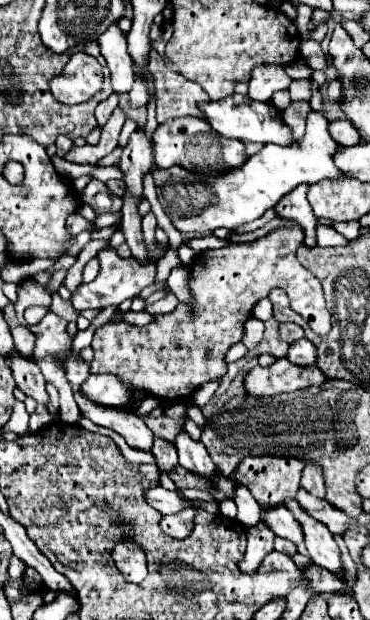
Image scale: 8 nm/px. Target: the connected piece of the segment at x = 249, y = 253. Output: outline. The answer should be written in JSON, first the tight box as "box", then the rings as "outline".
{"box":[92,221,332,401],"outline":[[[288,221],[252,243],[198,253],[190,265],[190,291],[196,301],[194,311],[188,311],[188,305],[180,303],[172,313],[156,317],[144,327],[124,321],[102,325],[96,329],[92,341],[92,373],[112,373],[130,387],[144,389],[158,399],[182,401],[202,383],[226,373],[226,351],[242,339],[244,321],[252,315],[252,307],[268,297],[272,287],[284,289],[292,309],[304,317],[310,329],[318,335],[326,335],[332,325],[320,281],[296,259],[296,251],[302,243],[304,229],[296,221]]]}

